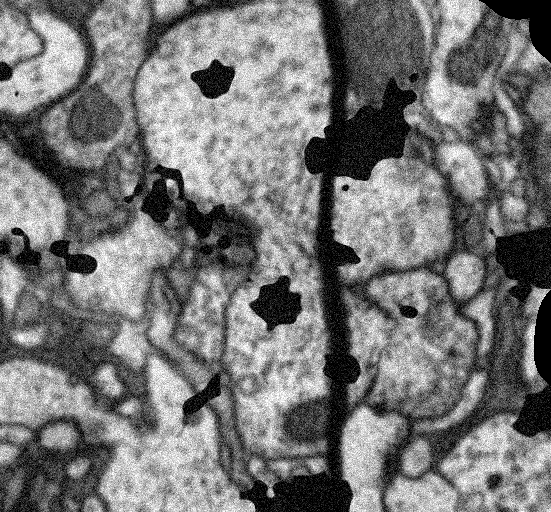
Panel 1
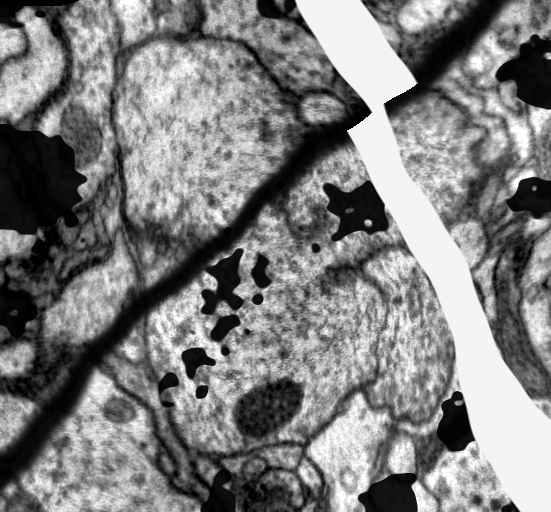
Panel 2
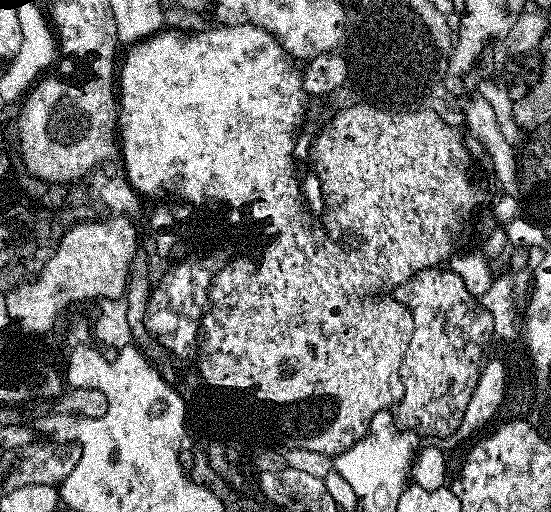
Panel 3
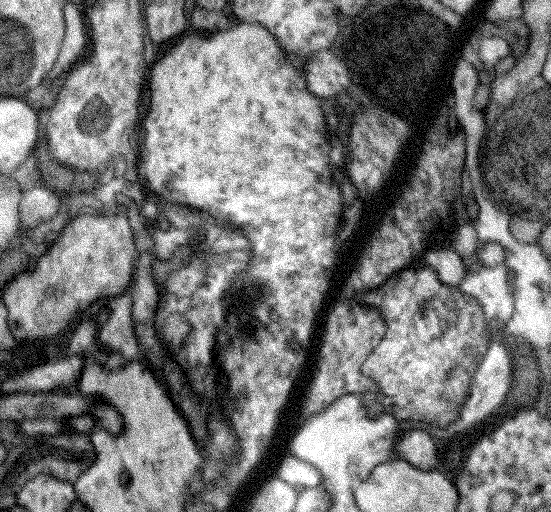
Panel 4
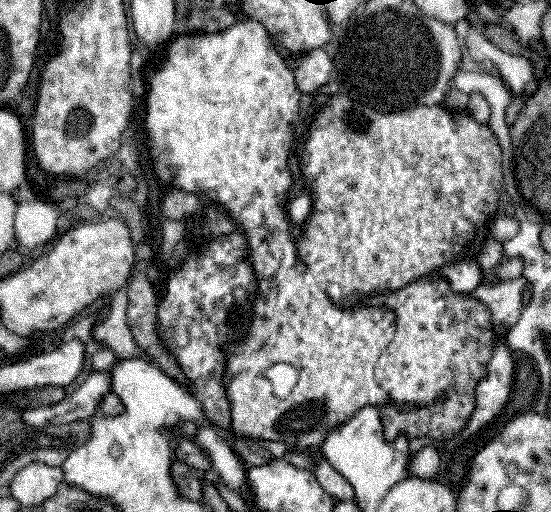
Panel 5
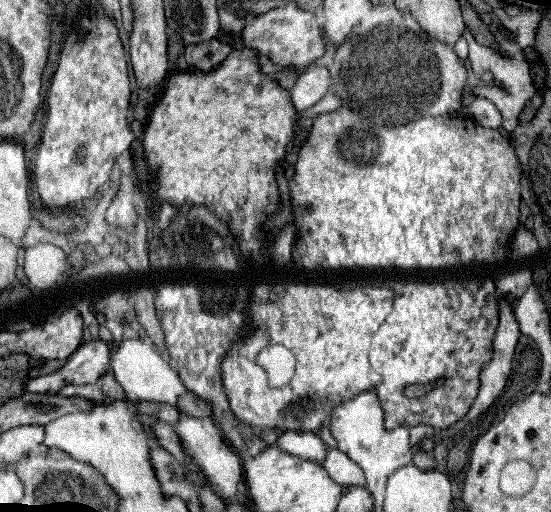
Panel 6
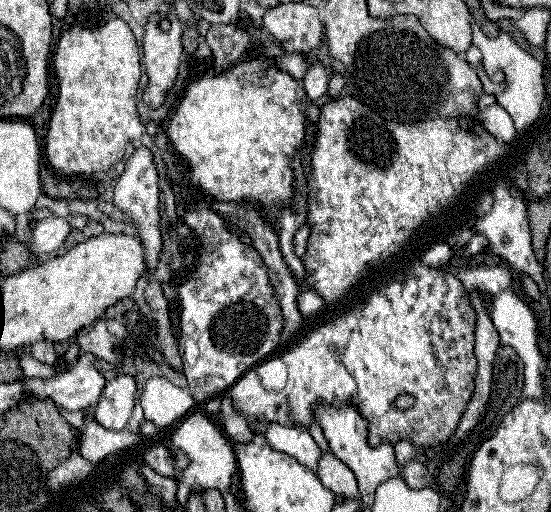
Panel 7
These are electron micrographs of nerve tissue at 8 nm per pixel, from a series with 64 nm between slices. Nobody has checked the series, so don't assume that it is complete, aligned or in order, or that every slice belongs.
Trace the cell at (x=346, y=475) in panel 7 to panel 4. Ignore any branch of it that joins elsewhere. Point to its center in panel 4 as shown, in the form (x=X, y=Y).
(x=292, y=470)

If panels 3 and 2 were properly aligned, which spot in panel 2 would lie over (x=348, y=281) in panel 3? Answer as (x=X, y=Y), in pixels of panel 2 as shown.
(x=306, y=264)

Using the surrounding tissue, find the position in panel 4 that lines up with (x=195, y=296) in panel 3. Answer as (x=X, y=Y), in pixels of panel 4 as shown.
(x=206, y=300)

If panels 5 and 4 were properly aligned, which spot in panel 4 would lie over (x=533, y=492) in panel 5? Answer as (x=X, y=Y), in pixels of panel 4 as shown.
(x=533, y=494)

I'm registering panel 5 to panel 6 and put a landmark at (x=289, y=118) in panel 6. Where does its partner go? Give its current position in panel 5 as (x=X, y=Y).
(x=294, y=97)

